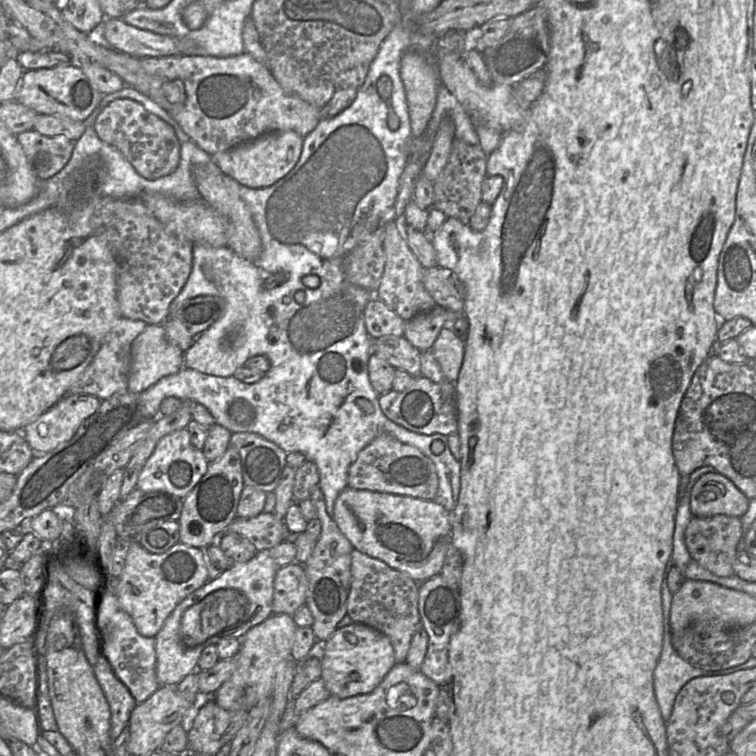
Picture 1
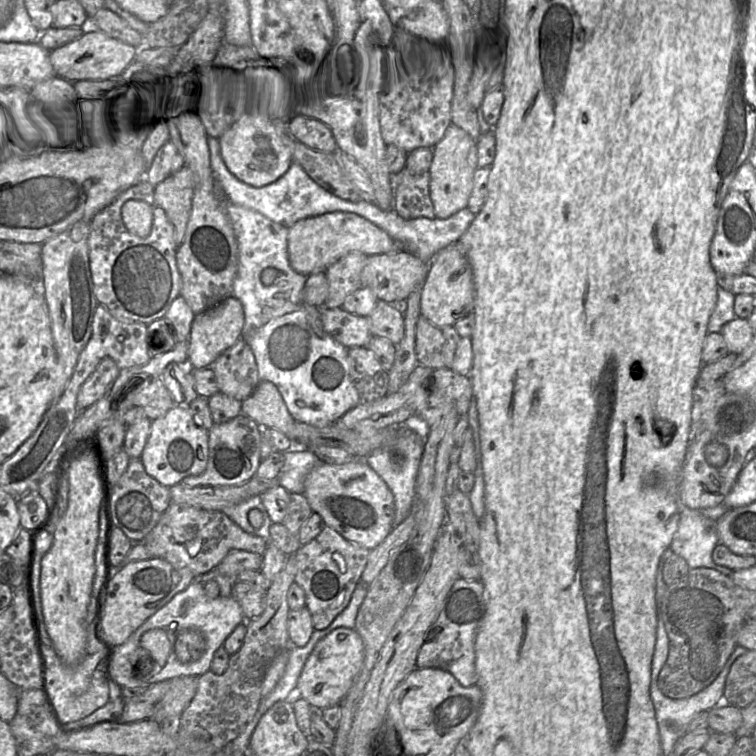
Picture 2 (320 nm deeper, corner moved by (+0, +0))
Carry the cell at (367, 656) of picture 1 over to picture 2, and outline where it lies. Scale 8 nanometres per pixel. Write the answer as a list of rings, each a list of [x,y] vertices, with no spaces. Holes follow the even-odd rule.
[[[339,627],[320,639],[307,658],[295,687],[296,695],[305,699],[314,710],[339,705],[360,671],[364,660],[364,644],[355,628]]]

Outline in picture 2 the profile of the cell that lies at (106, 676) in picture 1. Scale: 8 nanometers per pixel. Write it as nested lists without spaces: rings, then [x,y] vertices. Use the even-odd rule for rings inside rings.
[[[113,680],[109,681],[109,697],[107,702],[92,714],[76,722],[63,725],[62,731],[80,730],[104,721],[117,721],[122,713],[124,699],[121,687]]]

